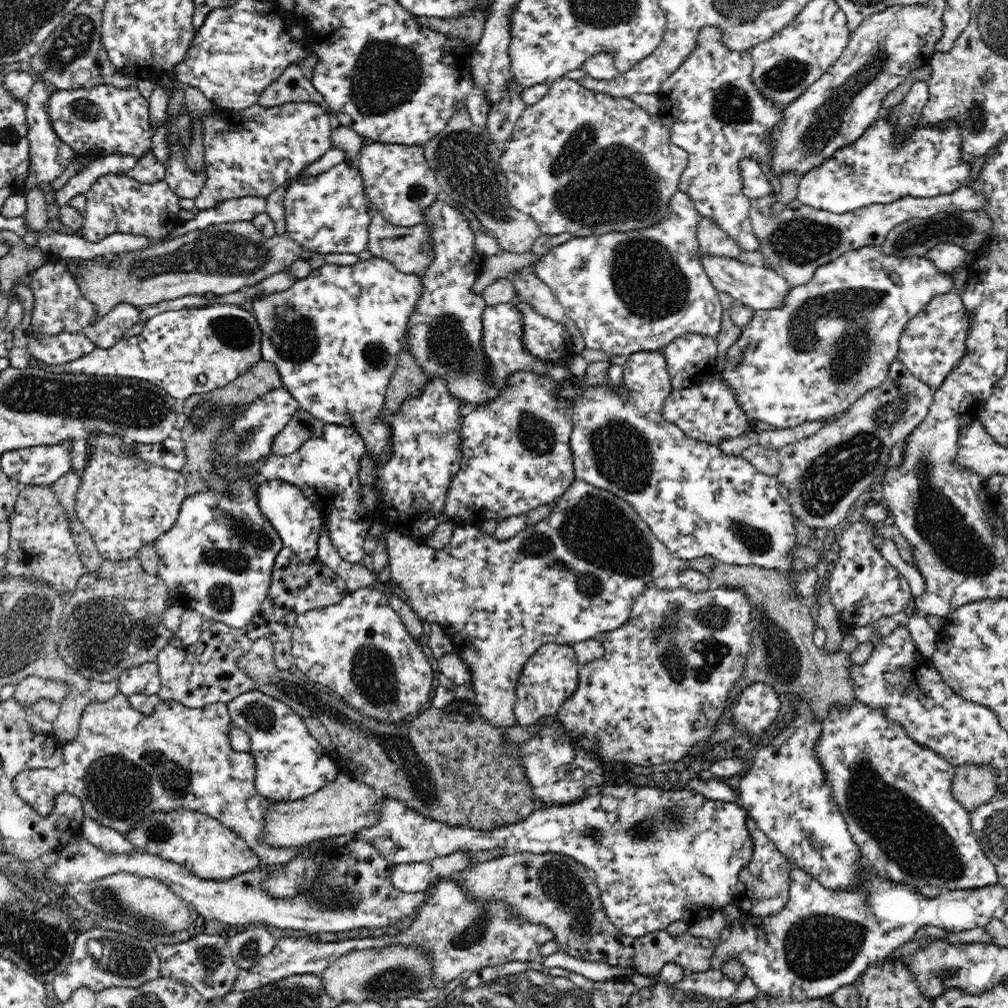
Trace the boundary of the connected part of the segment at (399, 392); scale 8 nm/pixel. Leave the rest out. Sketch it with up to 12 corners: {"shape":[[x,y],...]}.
{"shape":[[404,350],[387,386],[384,421],[400,410],[402,400],[420,394],[426,372]]}

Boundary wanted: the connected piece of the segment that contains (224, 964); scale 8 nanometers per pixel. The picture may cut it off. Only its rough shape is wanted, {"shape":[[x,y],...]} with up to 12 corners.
{"shape":[[224,936],[154,947],[160,976],[204,1000],[226,996],[240,968]]}

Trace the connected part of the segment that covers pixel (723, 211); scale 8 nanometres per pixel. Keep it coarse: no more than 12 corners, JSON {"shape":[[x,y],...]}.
{"shape":[[722,31],[661,84],[688,153],[678,190],[744,252],[760,243],[738,164],[771,164],[782,109]]}

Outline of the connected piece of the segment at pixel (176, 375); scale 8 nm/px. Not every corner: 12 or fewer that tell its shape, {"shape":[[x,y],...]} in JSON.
{"shape":[[236,304],[162,312],[60,372],[151,382],[178,401],[263,360]]}

